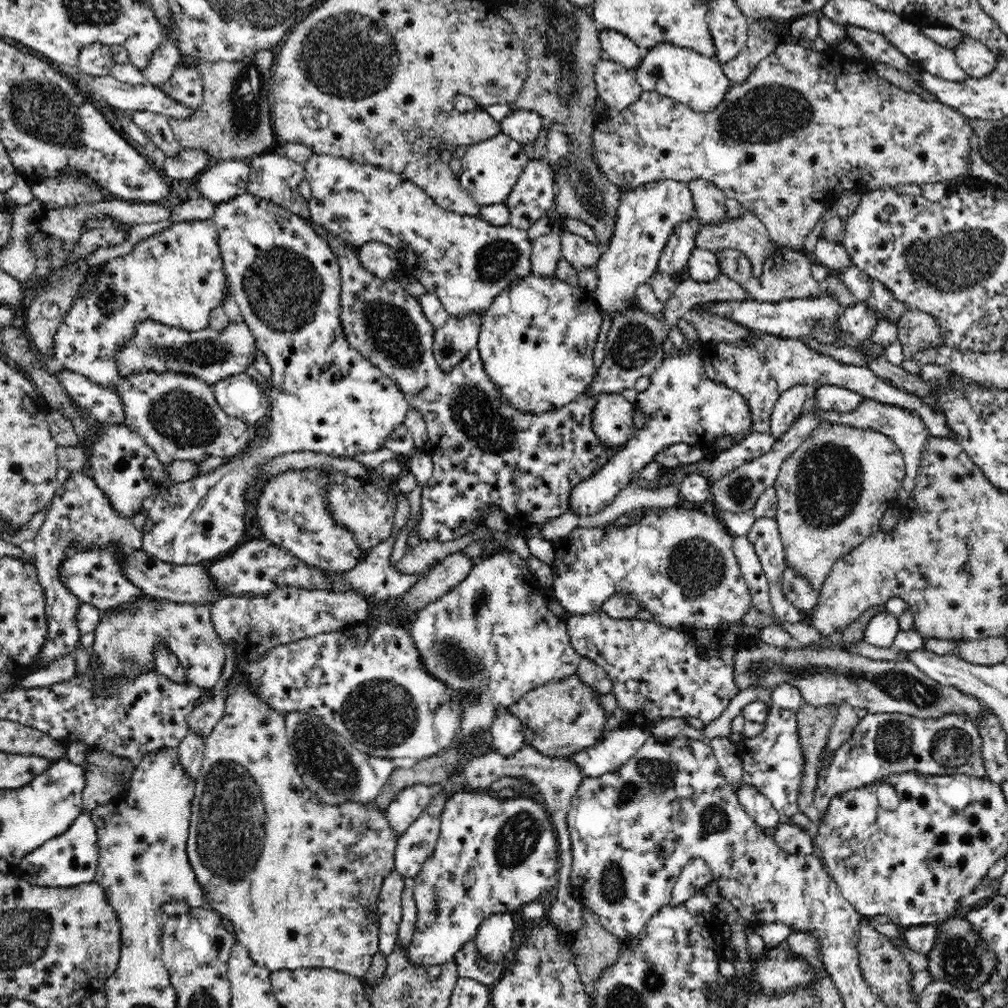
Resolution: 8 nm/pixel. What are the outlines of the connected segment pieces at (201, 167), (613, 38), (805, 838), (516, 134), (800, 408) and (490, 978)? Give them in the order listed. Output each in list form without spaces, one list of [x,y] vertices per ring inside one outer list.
[[[182,150],[182,156],[178,160],[170,160],[170,158],[166,160],[162,172],[168,178],[190,180],[190,178],[198,178],[210,166],[212,166],[212,160],[202,156],[200,150]]]
[[[602,30],[600,44],[610,60],[620,62],[630,70],[634,70],[638,62],[644,58],[644,50],[640,50],[640,46],[632,38],[618,34],[618,30]]]
[[[792,822],[788,824],[778,824],[774,830],[772,830],[772,836],[776,840],[776,844],[786,850],[788,854],[800,854],[800,856],[806,856],[806,854],[814,854],[816,850],[816,844],[814,844],[814,836],[808,834],[802,826],[796,826]]]
[[[518,110],[506,116],[502,122],[502,132],[524,148],[534,146],[544,128],[546,128],[546,120],[532,110]]]
[[[794,384],[778,398],[776,408],[772,412],[772,422],[770,422],[770,434],[776,442],[790,430],[796,418],[804,412],[804,402],[808,394],[810,392],[804,384]]]
[[[466,942],[462,946],[462,950],[454,956],[454,962],[458,966],[458,976],[460,978],[470,978],[480,982],[482,986],[494,984],[496,980],[500,980],[500,976],[504,976],[504,962],[500,962],[500,966],[492,966],[486,964],[484,958],[480,958],[480,952],[476,948],[476,942]]]

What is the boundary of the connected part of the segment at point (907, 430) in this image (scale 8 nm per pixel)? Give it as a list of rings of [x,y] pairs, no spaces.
[[[864,400],[856,412],[822,412],[820,410],[818,416],[824,424],[826,422],[846,424],[846,426],[856,426],[858,430],[874,430],[874,432],[890,436],[892,442],[902,450],[904,462],[906,462],[906,476],[904,476],[904,484],[900,488],[904,488],[906,494],[910,494],[916,488],[916,476],[920,474],[920,458],[924,454],[924,444],[930,438],[930,432],[926,428],[926,424],[918,418],[918,414],[910,414],[910,410],[902,410],[900,406],[888,406],[882,402]]]

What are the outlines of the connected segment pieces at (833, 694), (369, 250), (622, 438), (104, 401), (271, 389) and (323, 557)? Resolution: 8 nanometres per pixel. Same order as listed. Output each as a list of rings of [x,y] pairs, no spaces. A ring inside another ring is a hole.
[[[764,642],[740,650],[734,662],[736,682],[740,692],[750,688],[764,688],[770,694],[776,688],[792,686],[802,694],[804,704],[810,706],[840,706],[848,704],[856,710],[864,708],[868,714],[910,714],[914,718],[936,720],[944,714],[964,714],[978,722],[982,706],[978,700],[968,700],[964,692],[936,684],[920,672],[912,662],[880,662],[860,654],[848,654],[832,648],[802,648],[802,650],[778,650]]]
[[[368,242],[362,248],[358,248],[358,258],[360,264],[364,264],[364,268],[372,272],[372,276],[380,276],[380,280],[402,276],[400,262],[392,246],[386,246],[382,242]]]
[[[600,394],[592,414],[592,430],[610,450],[624,450],[628,440],[638,430],[634,426],[636,406],[622,394]]]
[[[60,372],[56,374],[60,384],[68,390],[74,402],[96,422],[110,422],[110,424],[124,424],[124,406],[120,396],[112,388],[94,386],[86,376],[74,372]]]
[[[240,194],[236,198],[232,198],[230,202],[224,202],[224,204],[218,204],[214,216],[212,216],[212,222],[218,230],[218,236],[220,236],[220,254],[224,258],[224,272],[226,272],[226,280],[228,280],[228,286],[230,286],[230,294],[234,296],[236,304],[240,306],[242,310],[242,316],[244,316],[244,324],[252,330],[254,334],[254,340],[256,340],[256,346],[258,346],[258,352],[266,356],[270,368],[272,368],[272,376],[268,378],[266,382],[266,390],[268,390],[268,404],[270,404],[270,418],[268,418],[268,426],[266,426],[266,434],[264,436],[254,436],[248,446],[232,456],[228,462],[224,462],[222,466],[218,466],[216,470],[212,470],[210,474],[204,474],[204,476],[194,476],[186,482],[178,482],[174,486],[170,486],[168,490],[160,490],[158,494],[154,494],[152,502],[150,502],[150,508],[148,508],[148,514],[146,514],[146,526],[142,528],[144,530],[144,536],[142,536],[142,550],[152,554],[154,558],[158,560],[164,560],[168,564],[178,564],[178,566],[194,566],[194,564],[212,564],[216,560],[222,560],[224,556],[232,554],[238,546],[238,542],[242,540],[242,534],[246,532],[246,492],[250,490],[250,486],[254,484],[256,476],[260,474],[260,470],[276,456],[284,456],[284,454],[294,454],[294,452],[314,452],[314,454],[328,454],[328,456],[334,456],[334,458],[354,458],[354,456],[360,456],[360,454],[366,454],[366,452],[376,452],[378,448],[384,448],[384,442],[386,438],[400,426],[404,424],[406,420],[406,414],[410,410],[404,394],[400,392],[400,388],[396,386],[396,382],[382,374],[382,370],[378,370],[370,360],[366,360],[362,354],[358,354],[358,350],[354,350],[344,332],[342,332],[342,320],[340,320],[340,284],[342,284],[342,268],[338,266],[338,258],[336,254],[332,252],[332,248],[328,246],[328,242],[316,234],[316,230],[298,214],[290,214],[286,210],[282,210],[282,206],[274,206],[272,202],[264,202],[252,194]]]
[[[328,466],[302,470],[290,468],[274,478],[268,478],[256,502],[256,520],[266,540],[290,552],[300,562],[306,562],[306,566],[316,566],[326,572],[350,572],[366,558],[366,552],[362,552],[356,544],[354,534],[336,524],[328,512],[326,486],[330,482],[328,478],[336,472],[338,470]]]

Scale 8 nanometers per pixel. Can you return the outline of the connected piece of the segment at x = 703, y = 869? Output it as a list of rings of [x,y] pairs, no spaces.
[[[694,858],[680,874],[670,904],[684,904],[694,898],[706,884],[712,882],[712,870],[702,858]]]

